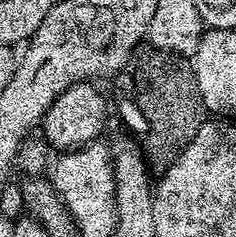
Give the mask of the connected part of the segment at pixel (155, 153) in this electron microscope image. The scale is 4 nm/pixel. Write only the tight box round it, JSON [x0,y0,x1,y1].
[117,48,207,172]

